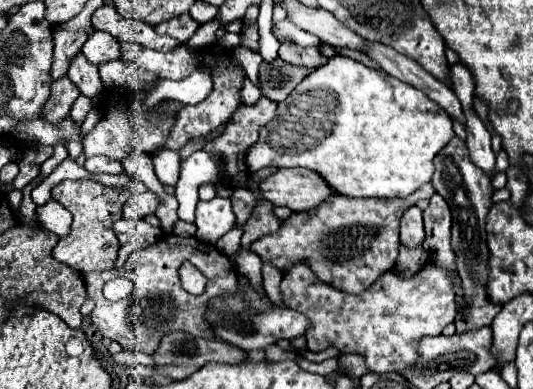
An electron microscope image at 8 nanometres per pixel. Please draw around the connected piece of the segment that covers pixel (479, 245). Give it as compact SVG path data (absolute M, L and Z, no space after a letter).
M453 138L449 146L445 146L445 150L441 150L441 154L437 154L435 158L435 174L431 182L437 194L441 194L449 202L449 208L453 214L451 248L455 252L455 264L457 264L457 272L463 288L461 310L453 324L459 334L471 332L475 328L491 326L493 318L503 308L503 304L495 304L487 294L487 272L489 272L491 252L487 246L485 226L487 226L487 212L493 206L491 180L487 180L485 174L481 174L481 170L477 170L473 162L469 162L469 152L465 150L465 144L459 138Z

